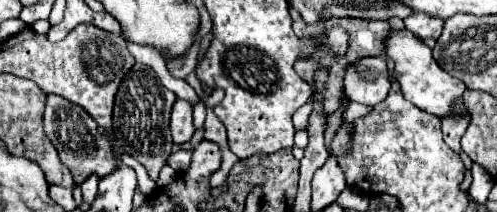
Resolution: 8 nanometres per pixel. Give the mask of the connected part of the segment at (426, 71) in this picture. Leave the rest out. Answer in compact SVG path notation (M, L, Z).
M401 30L401 32L391 32L385 40L385 54L395 60L395 74L401 84L403 94L411 94L411 104L419 106L423 112L429 112L439 118L449 118L457 116L455 102L463 98L463 92L467 86L459 80L447 74L431 56L431 48L423 44L413 32Z

